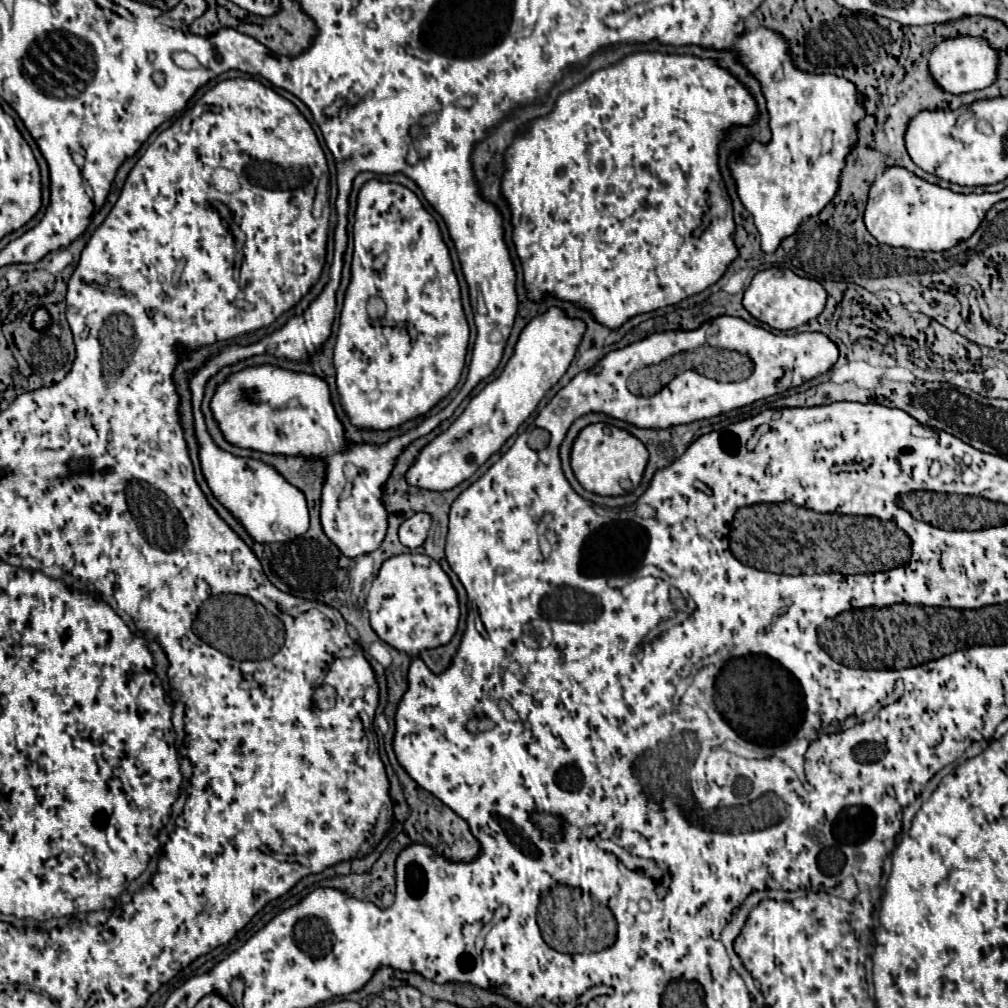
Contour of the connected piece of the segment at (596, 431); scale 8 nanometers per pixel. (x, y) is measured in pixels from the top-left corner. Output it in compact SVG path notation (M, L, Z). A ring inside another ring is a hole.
M596 423L596 425L588 425L576 437L570 463L576 479L586 491L604 497L618 497L634 491L640 485L648 463L648 451L628 431L612 425Z

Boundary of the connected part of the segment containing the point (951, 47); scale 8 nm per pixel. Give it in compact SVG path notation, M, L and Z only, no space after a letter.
M962 35L954 39L946 39L946 45L940 49L932 49L928 59L928 71L946 93L962 95L974 90L981 90L996 81L998 71L998 51L982 37Z

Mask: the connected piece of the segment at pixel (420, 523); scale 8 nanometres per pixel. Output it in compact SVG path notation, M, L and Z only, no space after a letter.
M416 513L400 527L400 541L410 549L415 549L424 543L431 527L432 519L426 513Z

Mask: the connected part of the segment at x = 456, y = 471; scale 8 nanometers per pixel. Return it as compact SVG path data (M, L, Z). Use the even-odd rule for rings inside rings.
M558 307L534 317L520 333L514 355L510 357L502 375L472 397L464 413L420 451L416 463L406 473L408 483L432 491L448 491L466 481L490 459L492 453L500 451L508 437L514 435L516 429L532 415L550 387L560 381L574 359L582 333L584 323L580 319L566 317Z

